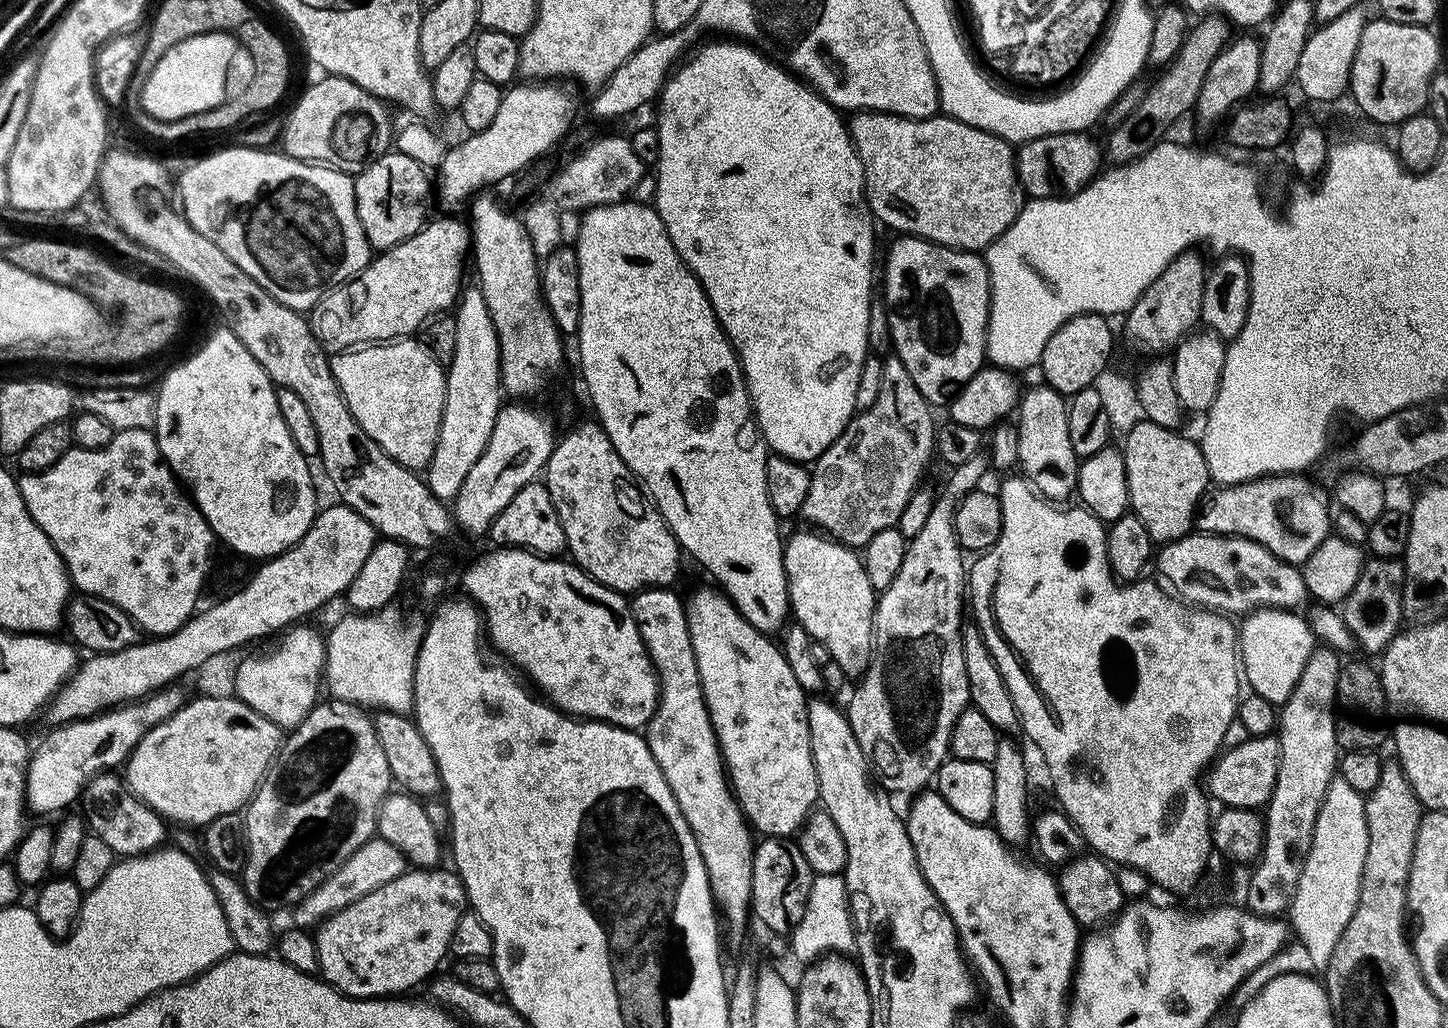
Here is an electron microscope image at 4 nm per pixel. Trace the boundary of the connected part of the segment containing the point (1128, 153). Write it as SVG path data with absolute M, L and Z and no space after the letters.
M1204 14L1199 17L1200 20L1191 25L1188 29L1186 42L1182 42L1182 50L1172 60L1167 68L1159 73L1160 80L1156 81L1148 90L1145 96L1142 96L1136 103L1136 109L1126 117L1125 120L1119 121L1115 125L1116 129L1108 136L1108 148L1106 144L1106 160L1112 166L1127 166L1136 160L1143 158L1151 148L1157 147L1165 139L1164 135L1183 118L1187 112L1191 113L1198 102L1198 94L1202 94L1202 82L1206 82L1206 70L1210 70L1210 62L1218 58L1218 54L1228 44L1230 39L1230 24L1223 15Z

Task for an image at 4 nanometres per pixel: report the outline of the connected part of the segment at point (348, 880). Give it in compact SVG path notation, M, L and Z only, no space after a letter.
M373 838L364 843L361 848L354 850L348 861L334 874L330 874L306 898L291 909L291 923L305 930L315 929L324 923L329 916L350 906L350 902L358 902L358 898L366 898L370 890L378 890L378 886L386 886L386 882L394 882L409 867L408 859L390 842Z

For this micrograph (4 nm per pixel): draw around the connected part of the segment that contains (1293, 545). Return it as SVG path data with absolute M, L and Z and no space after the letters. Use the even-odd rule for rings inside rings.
M1281 474L1278 476L1259 476L1256 480L1256 530L1240 530L1240 536L1247 540L1258 542L1262 546L1266 546L1266 550L1270 550L1270 554L1274 554L1282 562L1287 564L1295 564L1297 566L1304 564L1306 558L1310 558L1310 554L1314 554L1314 550L1318 546L1322 546L1322 542L1333 531L1332 528L1332 512L1328 509L1328 500L1330 504L1330 496L1323 492L1318 485L1312 480L1307 480L1304 474Z

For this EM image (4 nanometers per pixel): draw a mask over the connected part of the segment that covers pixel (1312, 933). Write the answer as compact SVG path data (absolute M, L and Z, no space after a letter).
M1332 780L1322 802L1322 810L1318 810L1312 852L1304 860L1304 869L1290 905L1290 926L1300 934L1301 941L1334 942L1342 930L1346 930L1358 906L1367 841L1364 796L1344 780Z

